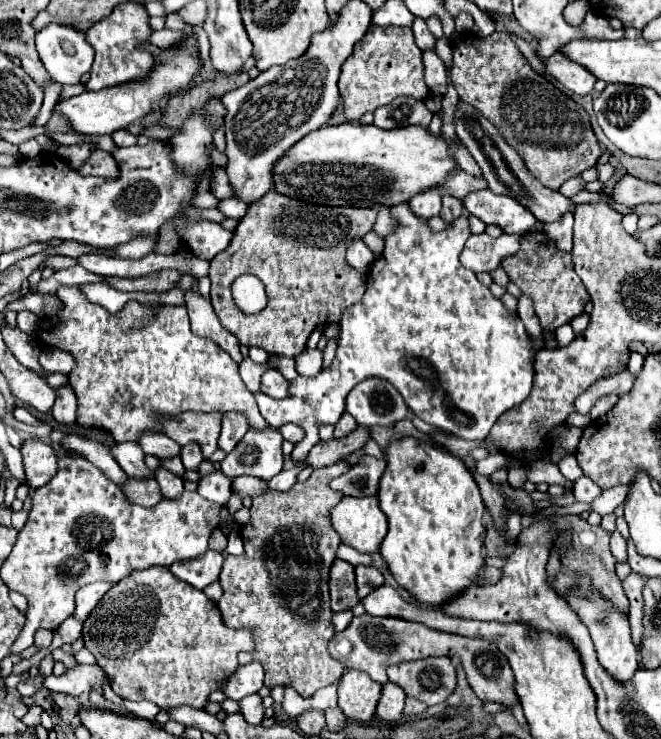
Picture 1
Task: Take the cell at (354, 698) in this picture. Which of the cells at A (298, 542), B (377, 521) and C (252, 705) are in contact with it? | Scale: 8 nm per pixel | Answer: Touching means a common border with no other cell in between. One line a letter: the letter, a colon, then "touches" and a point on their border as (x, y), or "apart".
A: touches (340, 677)
B: apart
C: apart

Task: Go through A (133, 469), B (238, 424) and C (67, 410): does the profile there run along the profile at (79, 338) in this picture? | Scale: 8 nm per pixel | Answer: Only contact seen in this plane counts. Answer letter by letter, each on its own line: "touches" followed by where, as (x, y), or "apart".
A: touches (127, 441)
B: touches (240, 412)
C: touches (76, 402)

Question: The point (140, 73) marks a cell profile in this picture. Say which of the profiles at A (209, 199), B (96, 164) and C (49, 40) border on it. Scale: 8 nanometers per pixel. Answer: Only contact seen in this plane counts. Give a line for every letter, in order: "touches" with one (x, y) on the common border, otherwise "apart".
A: apart
B: apart
C: touches (90, 48)

